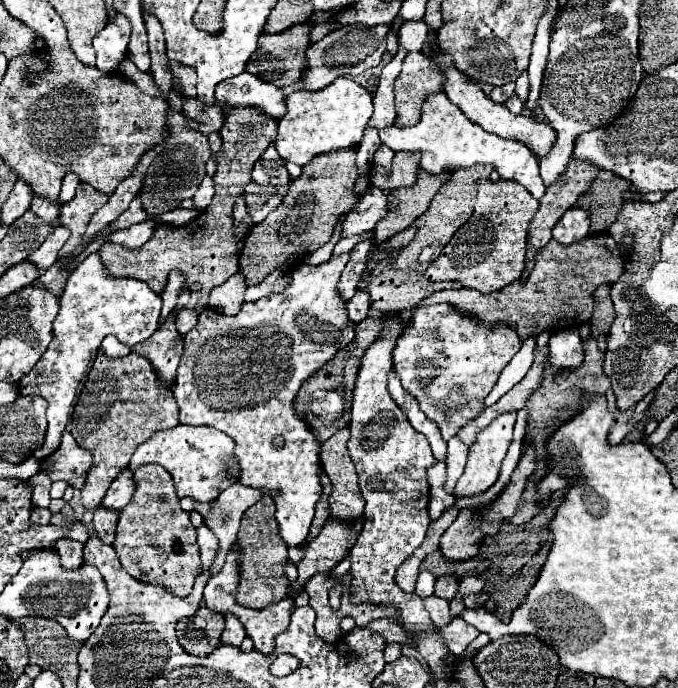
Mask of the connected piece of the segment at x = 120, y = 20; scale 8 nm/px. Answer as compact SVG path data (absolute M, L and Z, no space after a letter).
M115 13L115 17L95 35L93 47L97 51L97 67L101 71L113 73L125 59L129 33L131 33L129 19L121 13Z

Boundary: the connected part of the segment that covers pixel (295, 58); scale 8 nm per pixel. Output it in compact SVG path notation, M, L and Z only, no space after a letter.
M301 23L301 25L293 25L291 29L287 29L283 33L275 33L275 35L263 33L263 35L259 35L257 51L247 61L245 71L259 77L261 81L273 83L277 87L291 85L295 81L299 81L299 73L303 71L303 49L307 49L307 45L309 45L309 29L311 29L309 25Z

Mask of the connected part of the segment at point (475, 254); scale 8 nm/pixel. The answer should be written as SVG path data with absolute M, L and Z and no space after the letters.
M483 179L477 185L477 203L469 221L453 235L441 255L427 267L425 277L429 281L457 281L463 287L491 293L503 289L511 281L521 277L525 263L527 227L537 213L539 201L515 181L489 181Z

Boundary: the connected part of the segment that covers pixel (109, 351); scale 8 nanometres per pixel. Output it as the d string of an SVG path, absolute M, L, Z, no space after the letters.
M105 337L103 339L103 351L109 359L115 359L115 357L123 357L123 355L129 355L131 349L123 343L117 341L117 337Z

